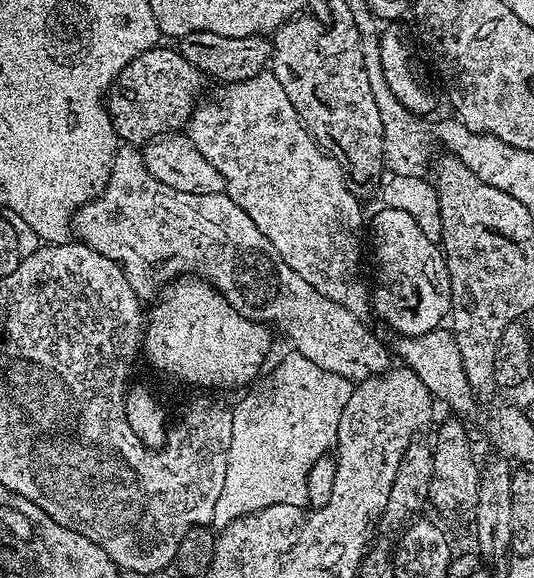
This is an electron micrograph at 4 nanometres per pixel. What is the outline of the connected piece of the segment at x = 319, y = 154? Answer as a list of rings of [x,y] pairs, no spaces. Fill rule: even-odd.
[[[270,69],[262,70],[249,80],[220,85],[218,89],[219,91],[211,99],[208,97],[196,105],[185,127],[188,140],[195,145],[197,152],[201,152],[201,156],[205,156],[205,160],[209,160],[209,164],[213,164],[213,168],[217,168],[217,172],[221,172],[221,176],[225,180],[225,193],[247,213],[249,220],[253,220],[253,224],[257,224],[257,228],[261,228],[261,236],[265,236],[265,240],[269,240],[269,244],[273,244],[273,248],[277,248],[281,260],[285,260],[285,264],[289,264],[289,268],[293,268],[293,272],[297,272],[297,276],[301,276],[301,280],[313,284],[313,288],[317,288],[317,292],[321,292],[321,296],[329,296],[329,300],[333,300],[333,304],[341,304],[341,308],[349,308],[349,312],[354,314],[366,315],[365,312],[368,313],[372,309],[373,294],[369,289],[369,282],[367,286],[366,280],[363,279],[365,216],[363,220],[363,210],[359,207],[358,200],[351,195],[352,187],[345,181],[345,175],[340,170],[335,158],[324,153],[315,138],[305,129],[300,116],[297,115],[297,110],[289,101],[289,96],[286,95],[284,88],[277,84],[277,76],[271,73]]]

